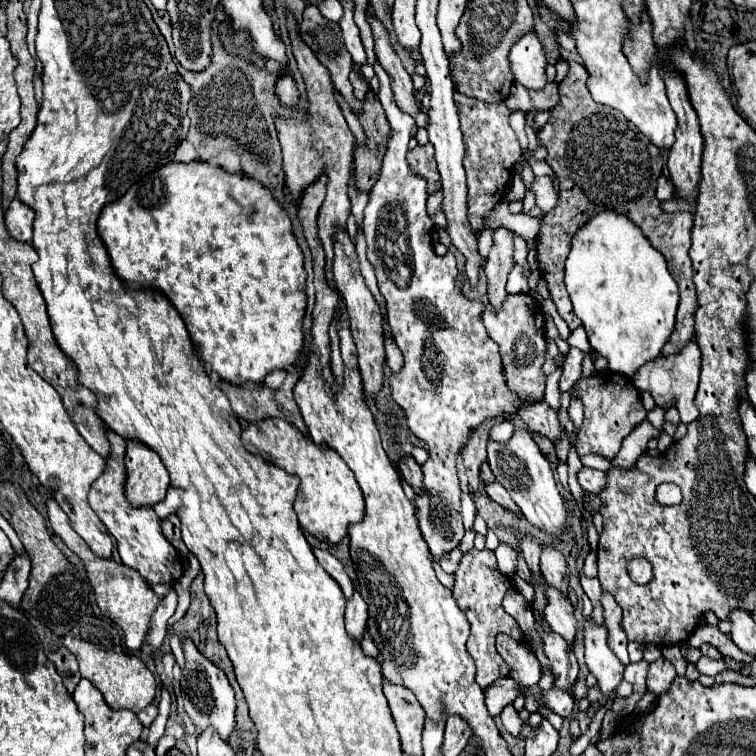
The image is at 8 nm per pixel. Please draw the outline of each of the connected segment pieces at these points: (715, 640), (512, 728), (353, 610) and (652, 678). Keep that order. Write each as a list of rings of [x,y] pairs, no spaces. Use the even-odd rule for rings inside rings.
[[[700,626],[694,630],[694,634],[688,638],[688,644],[690,648],[700,648],[704,642],[710,642],[712,646],[716,646],[724,656],[728,658],[734,658],[734,660],[740,660],[740,662],[752,662],[752,656],[740,652],[732,640],[728,640],[716,626]]]
[[[513,704],[507,705],[504,710],[502,710],[502,714],[500,714],[500,718],[502,718],[502,724],[504,724],[504,728],[512,734],[512,736],[518,737],[522,730],[522,721],[518,712],[513,708]]]
[[[356,590],[352,600],[348,600],[346,604],[346,632],[358,644],[366,634],[366,620],[368,620],[368,606],[364,604],[362,596]]]
[[[666,658],[652,662],[650,670],[648,670],[648,692],[652,692],[652,694],[668,692],[674,678],[676,678],[676,670]]]

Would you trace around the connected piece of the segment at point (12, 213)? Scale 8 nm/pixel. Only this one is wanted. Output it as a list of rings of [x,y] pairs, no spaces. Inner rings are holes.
[[[14,198],[6,212],[6,228],[10,236],[22,242],[30,242],[32,240],[32,222],[34,222],[34,210],[22,204],[20,198]]]

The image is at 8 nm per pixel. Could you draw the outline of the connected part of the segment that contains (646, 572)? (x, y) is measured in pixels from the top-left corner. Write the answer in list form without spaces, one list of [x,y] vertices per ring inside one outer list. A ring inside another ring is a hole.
[[[634,558],[634,560],[628,564],[628,568],[630,568],[632,580],[638,582],[638,584],[646,584],[646,582],[652,578],[652,566],[650,566],[648,560],[644,560],[644,558]]]

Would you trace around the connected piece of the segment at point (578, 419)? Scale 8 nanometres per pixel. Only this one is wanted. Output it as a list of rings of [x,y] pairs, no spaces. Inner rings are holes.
[[[572,394],[570,408],[568,408],[568,418],[572,420],[572,424],[574,424],[574,432],[578,434],[580,428],[582,428],[582,422],[584,422],[584,404],[582,404],[582,400],[580,400],[578,394]]]

